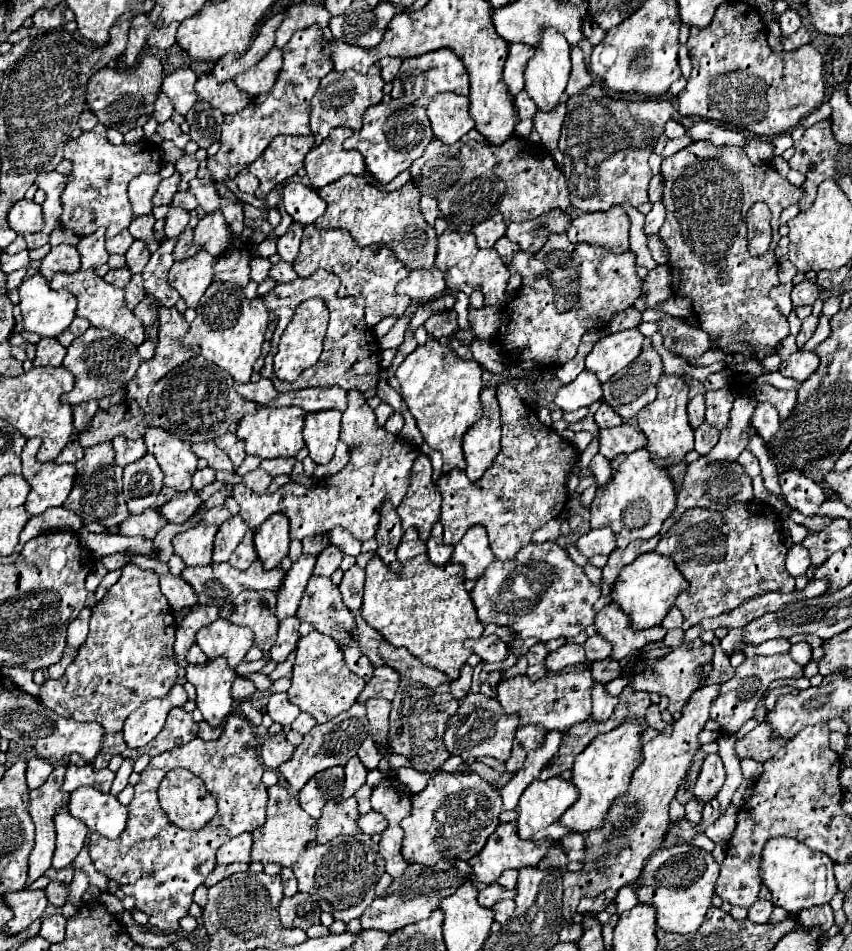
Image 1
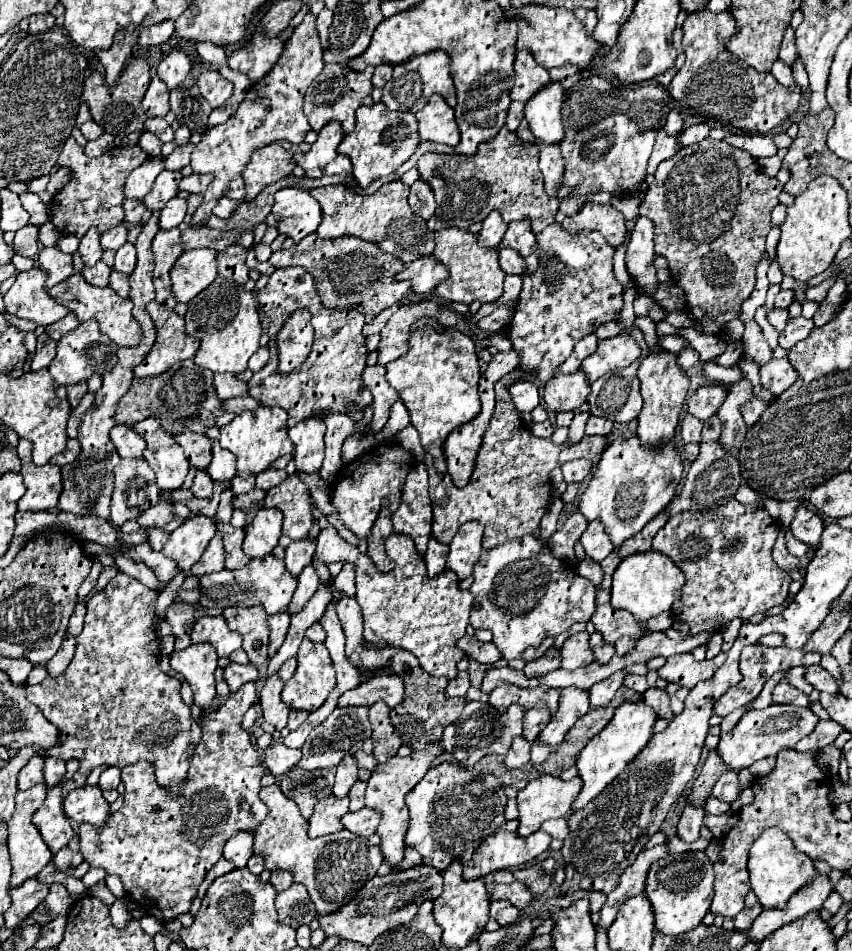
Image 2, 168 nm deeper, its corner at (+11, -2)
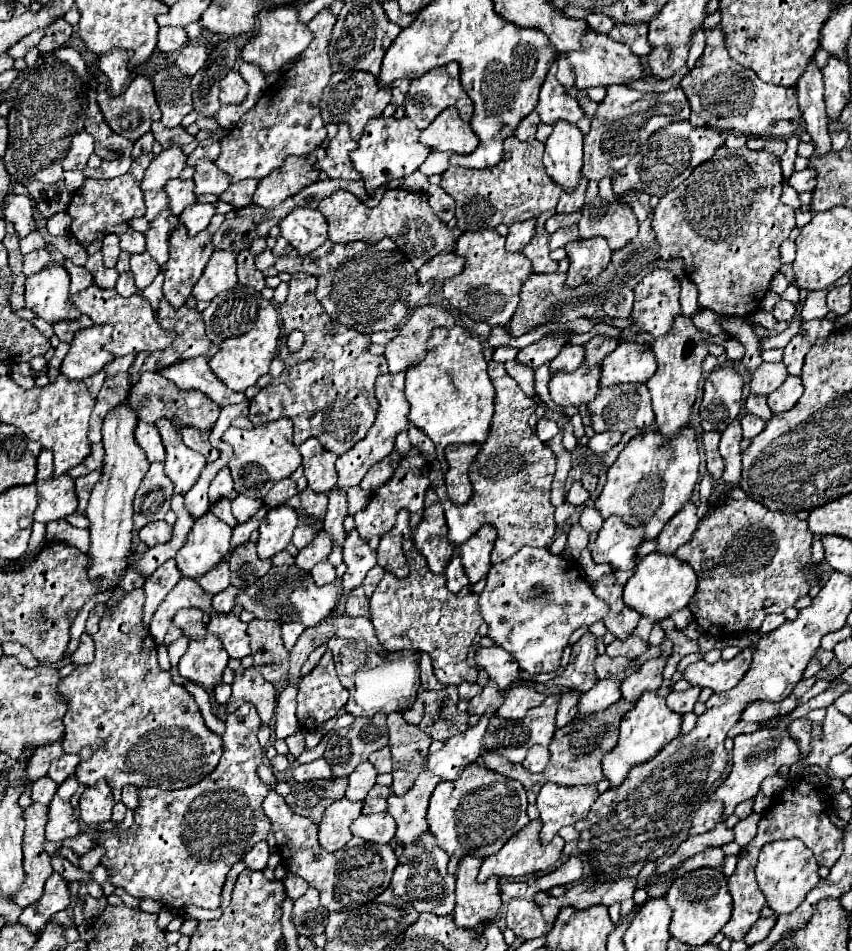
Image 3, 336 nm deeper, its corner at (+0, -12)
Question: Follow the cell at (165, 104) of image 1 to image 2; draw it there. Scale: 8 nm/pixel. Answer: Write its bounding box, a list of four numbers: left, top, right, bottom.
[141,74,169,118]

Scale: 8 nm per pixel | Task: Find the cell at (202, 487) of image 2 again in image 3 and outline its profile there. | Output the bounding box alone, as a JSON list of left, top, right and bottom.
[210,498,238,526]

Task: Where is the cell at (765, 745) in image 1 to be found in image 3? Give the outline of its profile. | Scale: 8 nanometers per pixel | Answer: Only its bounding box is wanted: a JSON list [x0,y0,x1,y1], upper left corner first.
[690,800,722,834]

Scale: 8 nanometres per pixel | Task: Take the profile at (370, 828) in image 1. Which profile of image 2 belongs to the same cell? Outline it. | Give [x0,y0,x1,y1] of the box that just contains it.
[341,808,381,836]

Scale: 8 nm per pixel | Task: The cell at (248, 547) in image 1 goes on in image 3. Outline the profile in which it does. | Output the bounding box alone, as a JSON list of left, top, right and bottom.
[230,542,270,588]

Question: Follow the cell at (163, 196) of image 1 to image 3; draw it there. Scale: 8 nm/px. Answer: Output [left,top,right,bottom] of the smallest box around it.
[164,178,196,214]

